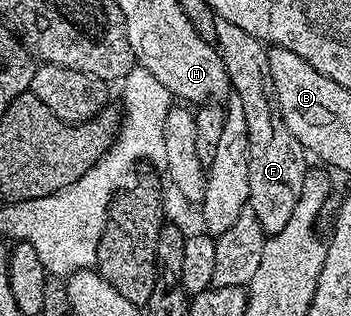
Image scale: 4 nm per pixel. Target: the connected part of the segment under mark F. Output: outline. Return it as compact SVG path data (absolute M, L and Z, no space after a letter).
M219 20L216 27L216 48L228 71L233 96L240 99L240 107L244 107L244 119L248 123L248 208L256 215L256 219L260 219L262 230L267 235L273 235L284 231L288 219L292 219L292 210L296 207L296 199L300 199L300 187L304 187L304 179L308 172L308 153L298 142L296 135L288 131L278 110L276 91L272 87L272 67L268 67L270 54L267 46L248 35L248 31L236 27L236 23Z

